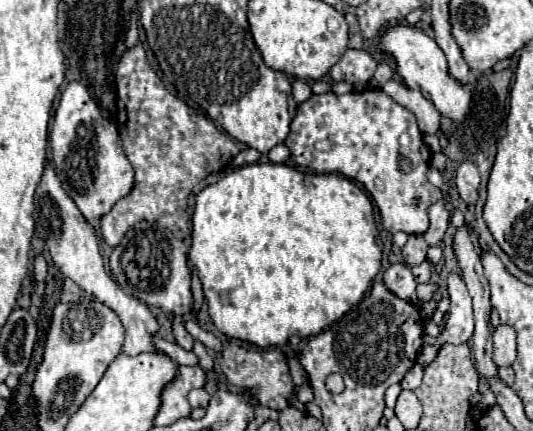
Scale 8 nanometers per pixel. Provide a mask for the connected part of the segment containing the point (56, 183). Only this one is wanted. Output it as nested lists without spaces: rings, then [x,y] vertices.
[[[51,161],[45,163],[43,177],[35,189],[35,223],[37,223],[35,225],[37,231],[41,233],[41,237],[45,239],[47,247],[49,247],[51,259],[59,267],[59,271],[65,277],[73,279],[83,291],[91,291],[97,301],[105,303],[107,307],[111,307],[121,317],[121,321],[127,329],[123,353],[125,355],[161,353],[161,349],[157,349],[153,345],[153,337],[157,337],[157,333],[159,333],[157,319],[153,317],[153,313],[149,311],[149,307],[145,303],[139,303],[139,299],[123,293],[123,289],[111,279],[111,275],[107,275],[107,271],[103,267],[103,259],[99,255],[95,229],[85,221],[85,217],[77,209],[75,201],[63,189]]]

